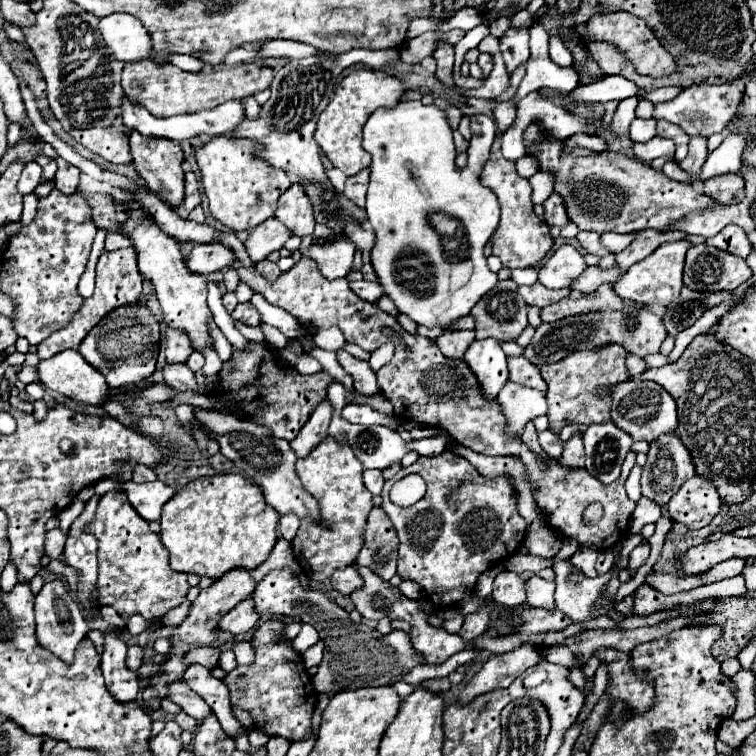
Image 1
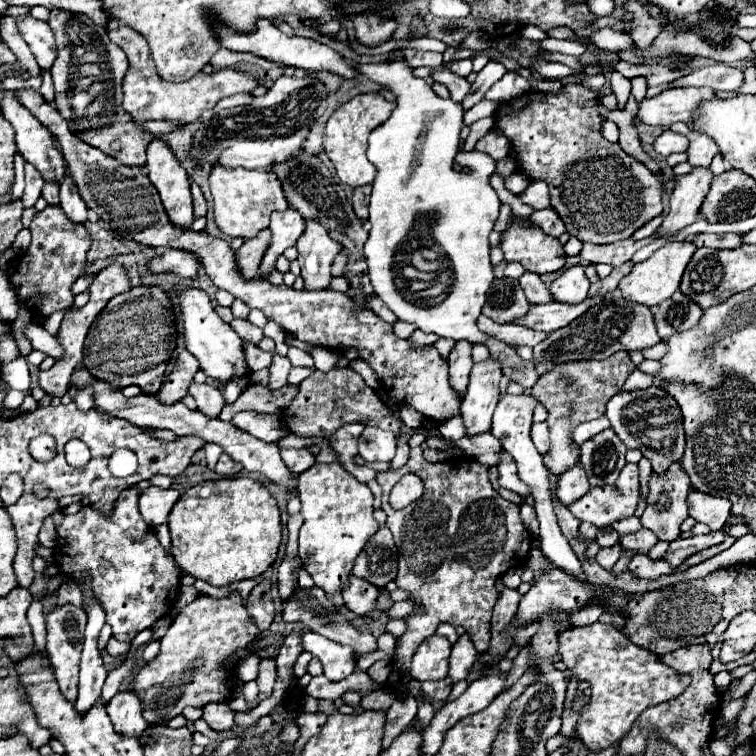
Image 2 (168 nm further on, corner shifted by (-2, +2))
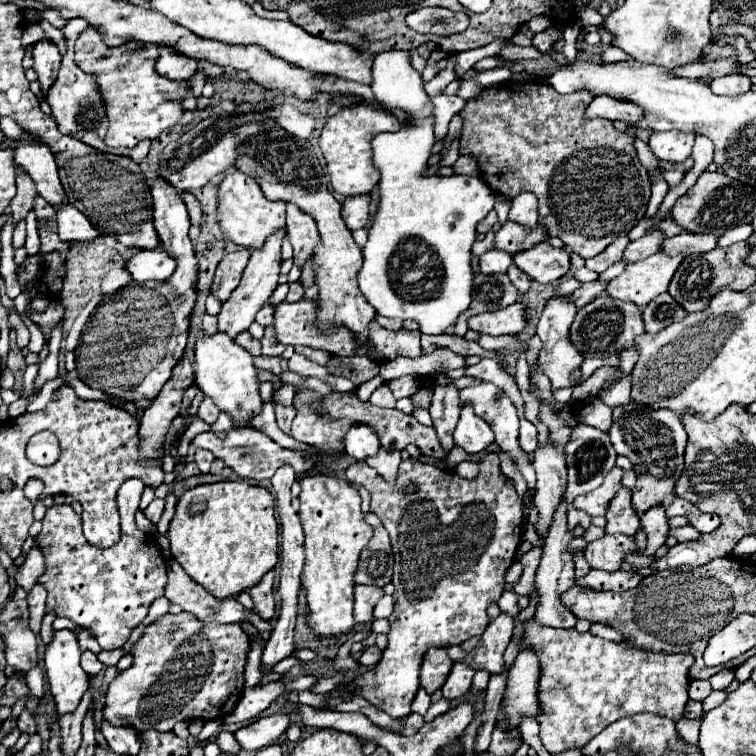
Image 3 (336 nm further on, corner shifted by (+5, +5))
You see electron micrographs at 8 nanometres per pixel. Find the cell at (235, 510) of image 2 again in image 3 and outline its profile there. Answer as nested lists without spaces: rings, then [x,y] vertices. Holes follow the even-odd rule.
[[[222,481],[198,485],[186,491],[168,529],[170,553],[182,569],[216,599],[228,599],[258,585],[258,581],[278,563],[278,523],[274,517],[274,497],[264,487],[250,487],[244,481]]]

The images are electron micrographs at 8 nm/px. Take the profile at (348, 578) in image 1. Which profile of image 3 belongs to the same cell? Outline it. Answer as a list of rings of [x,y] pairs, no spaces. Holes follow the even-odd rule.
[[[356,585],[356,601],[354,601],[354,619],[356,623],[368,623],[372,621],[372,611],[378,603],[378,599],[384,595],[380,587],[364,587]]]

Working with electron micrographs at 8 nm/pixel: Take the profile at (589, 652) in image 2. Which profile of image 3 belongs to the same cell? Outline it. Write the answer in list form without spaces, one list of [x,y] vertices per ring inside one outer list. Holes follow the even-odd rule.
[[[534,619],[524,623],[524,635],[520,649],[532,649],[540,657],[540,681],[538,681],[538,697],[542,705],[542,713],[536,719],[540,723],[540,739],[544,747],[554,755],[566,749],[582,749],[592,737],[596,737],[610,723],[632,717],[636,713],[656,713],[668,717],[672,721],[680,721],[684,717],[684,707],[688,703],[688,669],[694,663],[694,657],[688,653],[648,653],[644,649],[636,649],[628,643],[614,643],[608,639],[600,639],[592,633],[578,633],[576,629],[554,629],[544,627]]]

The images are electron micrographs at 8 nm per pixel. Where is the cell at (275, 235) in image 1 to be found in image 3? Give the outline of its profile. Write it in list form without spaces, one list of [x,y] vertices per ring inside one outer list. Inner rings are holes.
[[[244,249],[244,251],[236,251],[236,253],[226,253],[224,259],[220,261],[220,265],[216,269],[216,277],[210,287],[210,293],[220,303],[224,303],[230,297],[230,293],[238,287],[248,259],[250,259],[250,249]]]

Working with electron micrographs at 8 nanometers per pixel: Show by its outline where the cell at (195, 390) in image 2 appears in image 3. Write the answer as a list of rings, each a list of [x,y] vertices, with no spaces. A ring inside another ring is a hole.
[[[206,397],[206,399],[202,401],[200,409],[198,409],[198,417],[200,417],[202,421],[206,421],[208,425],[214,425],[216,419],[218,419],[218,415],[220,415],[220,409],[214,405],[214,401],[212,401],[210,397]]]

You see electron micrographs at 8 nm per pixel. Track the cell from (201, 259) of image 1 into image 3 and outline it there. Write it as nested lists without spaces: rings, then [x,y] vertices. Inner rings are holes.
[[[164,249],[140,251],[126,263],[126,271],[136,283],[144,283],[150,279],[164,281],[174,273],[174,269],[176,261]]]

